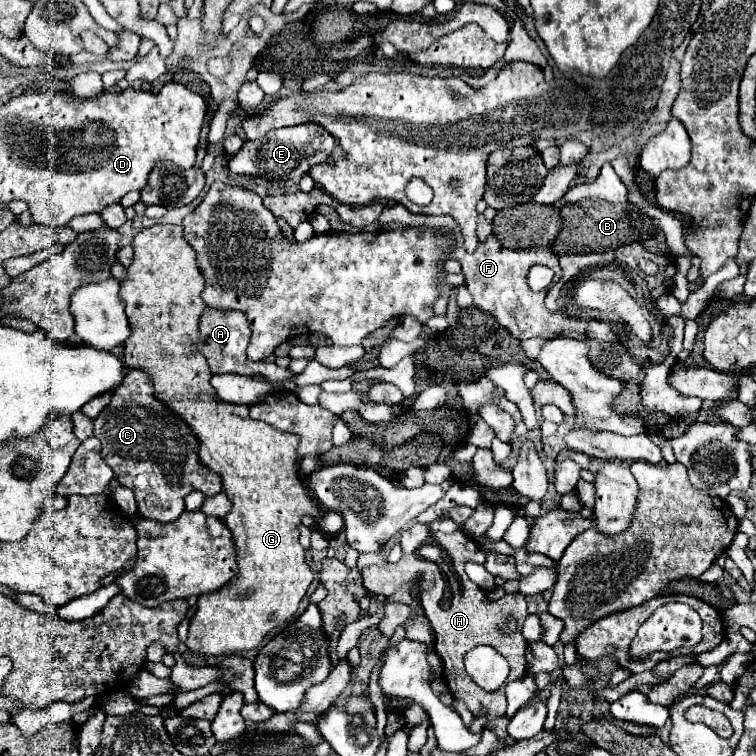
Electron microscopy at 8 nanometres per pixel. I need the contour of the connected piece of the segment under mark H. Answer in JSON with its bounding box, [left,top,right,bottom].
[420,538,528,724]

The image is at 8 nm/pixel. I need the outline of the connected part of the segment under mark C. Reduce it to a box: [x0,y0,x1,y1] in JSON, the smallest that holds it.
[94,370,222,522]

